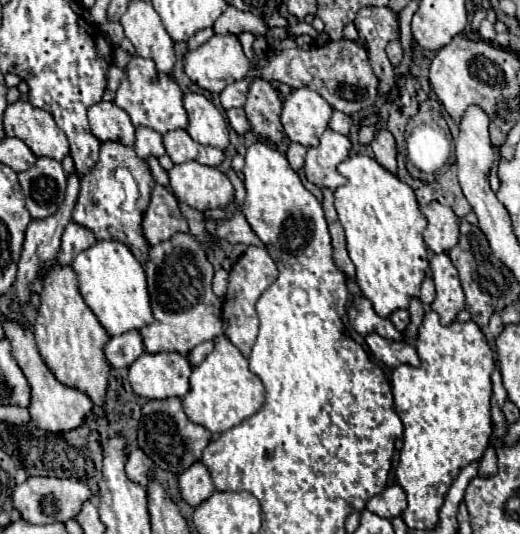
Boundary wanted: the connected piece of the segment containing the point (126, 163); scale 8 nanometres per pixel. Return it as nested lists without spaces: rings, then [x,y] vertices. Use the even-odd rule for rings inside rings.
[[[103,141],[97,165],[81,177],[81,193],[73,209],[73,221],[91,229],[97,239],[123,241],[131,253],[145,263],[149,245],[141,231],[141,219],[149,205],[153,185],[151,171],[147,163],[137,157],[135,149],[125,147],[119,141]]]

